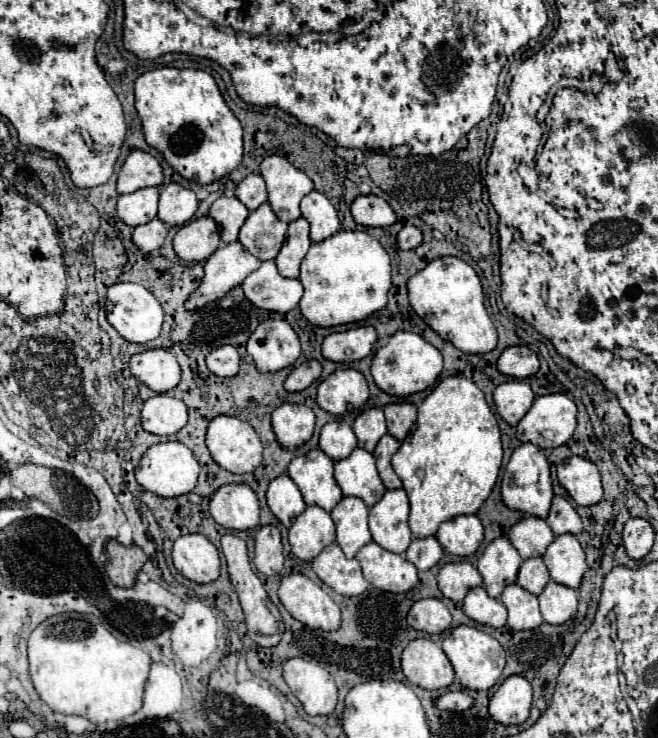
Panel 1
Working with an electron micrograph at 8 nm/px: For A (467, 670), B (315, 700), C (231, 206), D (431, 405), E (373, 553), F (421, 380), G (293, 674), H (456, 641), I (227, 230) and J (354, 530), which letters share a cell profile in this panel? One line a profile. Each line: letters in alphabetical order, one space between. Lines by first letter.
A H
B G
C I
D
E
F
J

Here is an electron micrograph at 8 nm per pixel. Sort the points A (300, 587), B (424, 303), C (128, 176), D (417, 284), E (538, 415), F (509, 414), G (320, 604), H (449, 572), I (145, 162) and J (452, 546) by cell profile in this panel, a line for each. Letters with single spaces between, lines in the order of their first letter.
A G
B D
C I
E
F
H
J

